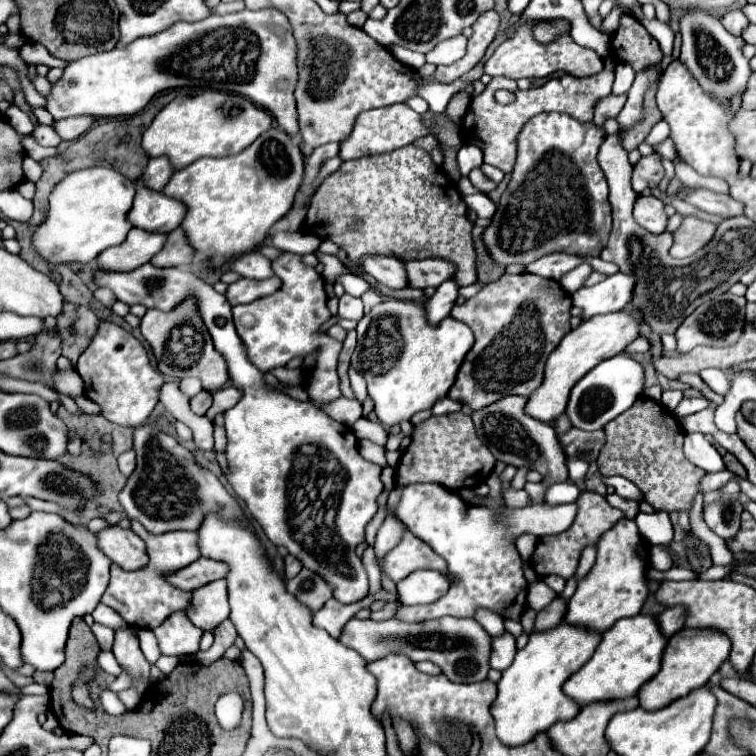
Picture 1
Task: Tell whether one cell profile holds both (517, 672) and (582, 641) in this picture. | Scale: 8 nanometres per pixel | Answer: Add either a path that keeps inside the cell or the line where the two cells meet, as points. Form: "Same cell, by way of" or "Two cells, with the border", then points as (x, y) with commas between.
Same cell, by way of (541, 664), (566, 642)

